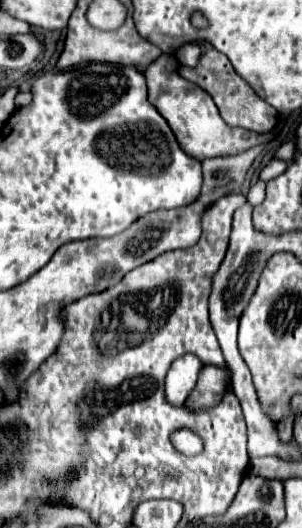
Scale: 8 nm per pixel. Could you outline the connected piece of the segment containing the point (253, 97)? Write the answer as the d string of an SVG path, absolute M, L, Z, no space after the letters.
M207 49L197 67L179 67L179 73L181 73L181 77L189 79L191 83L197 83L199 87L203 87L213 97L223 121L229 127L243 127L243 129L249 129L255 133L265 133L277 125L277 111L269 103L265 103L249 87L249 83L245 79L241 79L237 75L231 61L223 53L219 53L217 49Z

